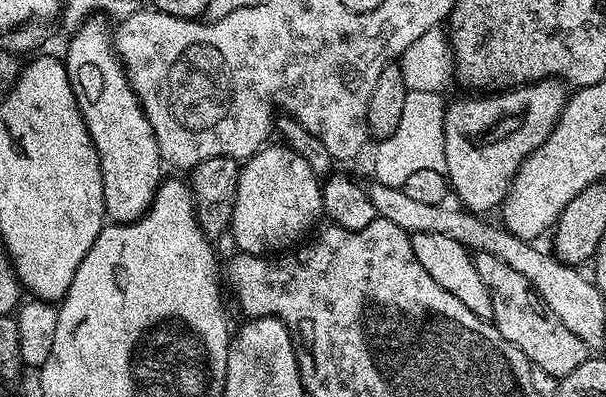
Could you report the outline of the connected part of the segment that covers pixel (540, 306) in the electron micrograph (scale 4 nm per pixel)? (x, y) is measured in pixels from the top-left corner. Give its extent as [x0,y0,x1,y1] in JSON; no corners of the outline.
[474,253,589,380]

